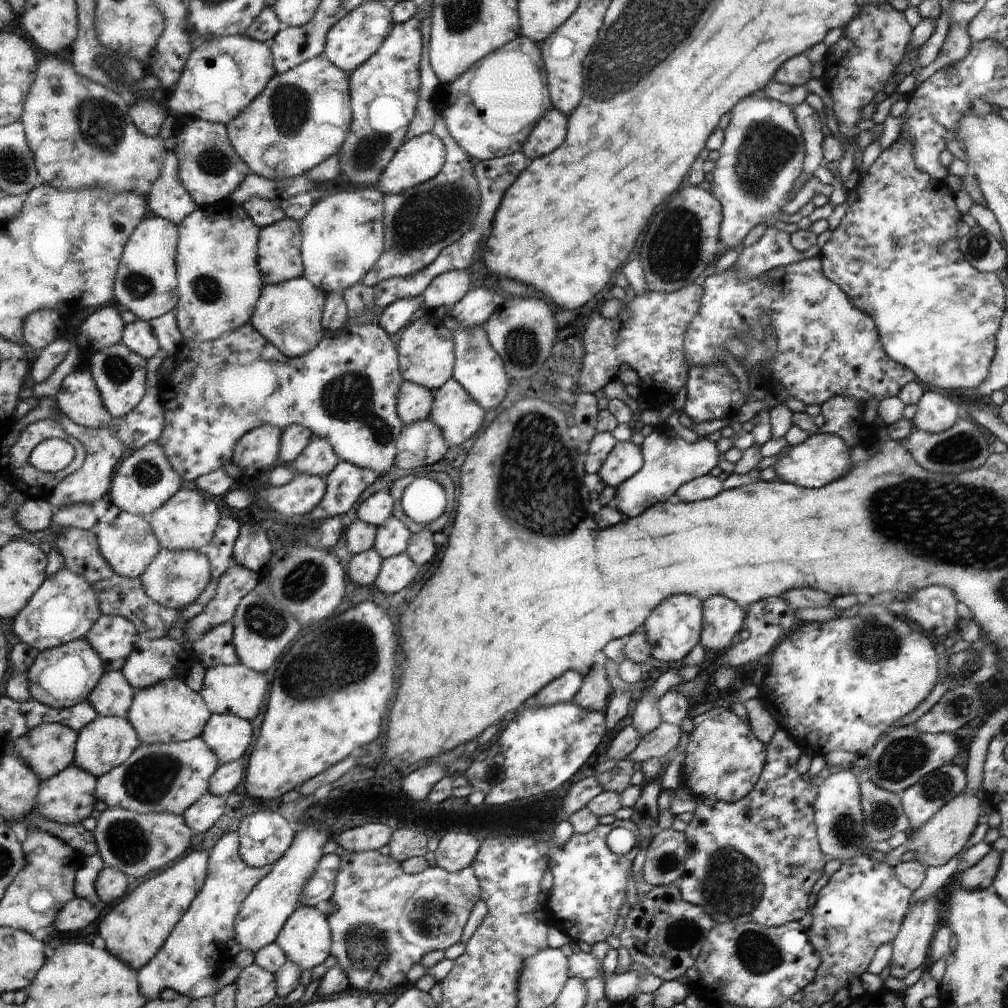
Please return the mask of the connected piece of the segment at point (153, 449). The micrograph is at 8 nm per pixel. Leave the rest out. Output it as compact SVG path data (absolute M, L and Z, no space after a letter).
M153 442L141 450L135 450L127 460L119 464L107 500L125 512L151 518L153 512L163 508L169 500L173 500L181 492L183 480L185 478L179 474L179 470L167 456L165 446L161 442Z

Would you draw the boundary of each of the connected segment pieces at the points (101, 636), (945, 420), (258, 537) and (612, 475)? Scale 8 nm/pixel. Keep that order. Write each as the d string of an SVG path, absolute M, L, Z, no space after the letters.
M103 616L87 636L99 656L103 656L107 672L125 668L139 638L139 628L125 616Z
M925 390L925 394L915 404L915 414L911 426L921 432L939 434L957 422L957 404L951 396L941 396L939 392Z
M243 526L235 546L237 562L257 574L265 574L265 568L269 566L273 556L275 552L271 548L267 532L261 526Z
M617 442L611 454L607 456L605 464L601 466L601 472L597 476L603 480L607 488L617 488L621 482L629 480L633 474L637 474L643 466L643 454L641 448L627 442Z

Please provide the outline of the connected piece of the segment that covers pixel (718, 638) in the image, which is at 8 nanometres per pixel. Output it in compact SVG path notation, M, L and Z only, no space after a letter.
M709 596L701 600L703 604L703 630L701 644L711 654L719 654L731 644L735 632L739 632L743 622L743 610L725 596Z

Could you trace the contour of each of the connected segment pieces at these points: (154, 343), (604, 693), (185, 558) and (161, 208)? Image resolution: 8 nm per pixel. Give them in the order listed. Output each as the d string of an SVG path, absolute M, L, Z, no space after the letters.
M133 320L131 324L127 324L123 344L127 344L133 352L145 358L153 358L159 350L163 350L153 324L145 320Z
M599 664L595 670L591 670L583 678L581 688L577 690L577 694L573 696L571 702L577 704L585 712L603 712L611 692L613 692L613 688L607 682L607 678L605 678L605 674L601 670L601 664Z
M163 548L159 556L153 560L153 564L147 568L147 572L141 576L141 580L151 600L155 600L165 608L183 612L203 596L203 592L211 584L211 576L213 576L211 558L203 550L165 550Z
M175 150L167 152L163 172L153 184L153 190L147 196L147 200L151 214L163 216L175 222L177 226L181 226L183 220L187 220L187 216L191 216L199 208L199 204L183 184L181 162Z

